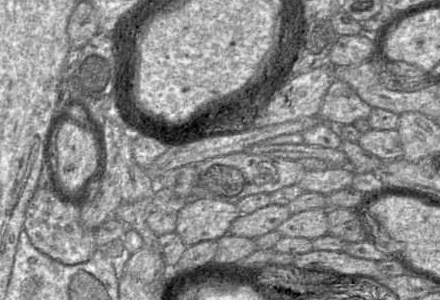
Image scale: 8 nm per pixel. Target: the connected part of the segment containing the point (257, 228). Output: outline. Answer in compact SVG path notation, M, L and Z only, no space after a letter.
M269 204L250 214L241 214L229 229L234 236L256 239L276 228L291 216L287 205Z

